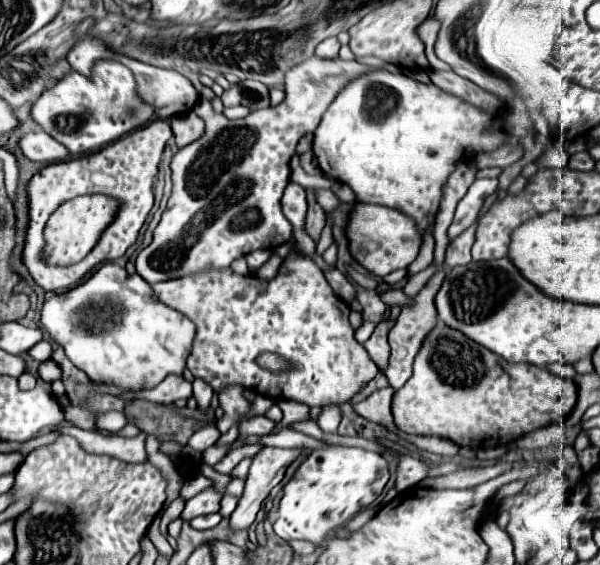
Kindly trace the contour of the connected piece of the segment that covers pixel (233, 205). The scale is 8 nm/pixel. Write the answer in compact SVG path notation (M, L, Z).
M337 38L323 40L315 48L313 58L305 60L303 64L287 72L285 100L279 106L255 110L241 120L229 120L227 116L217 114L211 108L211 102L205 98L201 98L195 104L193 112L205 122L205 132L199 140L187 144L185 148L179 148L179 152L173 156L171 162L173 194L167 202L167 210L163 212L161 222L155 228L153 242L145 250L141 250L135 260L137 274L145 282L155 284L155 282L191 276L207 270L225 270L231 266L233 260L253 250L259 248L273 250L291 240L291 224L281 212L281 198L285 186L289 184L289 174L291 174L289 160L295 154L295 146L303 134L313 132L317 128L323 112L329 108L333 98L339 94L339 90L355 76L361 76L371 70L359 64L357 60L351 62L341 60L337 58L337 54L339 54Z

